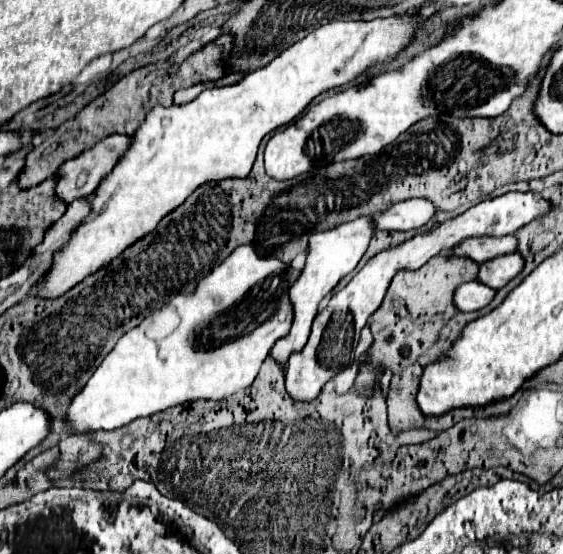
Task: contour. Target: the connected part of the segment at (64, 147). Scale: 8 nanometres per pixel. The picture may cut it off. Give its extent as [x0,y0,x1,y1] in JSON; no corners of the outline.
[17,36,231,188]

